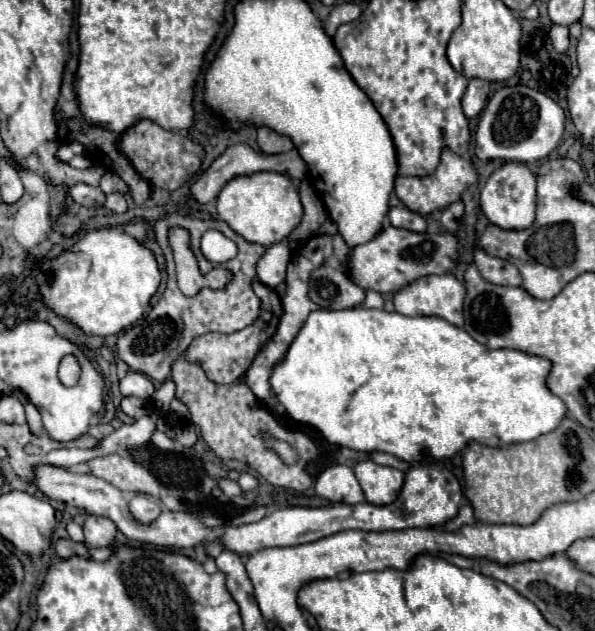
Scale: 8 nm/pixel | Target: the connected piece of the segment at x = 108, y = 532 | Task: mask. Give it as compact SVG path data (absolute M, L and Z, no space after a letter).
M88 516L84 522L84 536L86 536L86 544L90 548L112 546L112 542L116 538L116 524L110 518Z

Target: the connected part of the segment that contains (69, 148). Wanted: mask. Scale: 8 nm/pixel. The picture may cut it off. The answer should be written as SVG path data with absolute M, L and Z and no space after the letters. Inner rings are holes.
M72 142L72 144L62 144L58 150L56 150L56 160L58 162L70 162L72 156L76 154L84 154L84 146L78 144L78 142Z

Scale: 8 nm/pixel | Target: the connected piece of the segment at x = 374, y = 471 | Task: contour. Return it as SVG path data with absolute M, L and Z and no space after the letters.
M372 460L358 462L354 466L354 474L364 490L364 496L370 504L390 504L398 498L400 488L404 484L404 472L374 464Z

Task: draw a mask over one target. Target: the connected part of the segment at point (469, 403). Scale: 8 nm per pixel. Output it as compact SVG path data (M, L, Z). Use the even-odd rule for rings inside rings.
M354 306L354 308L344 308L344 310L314 310L302 324L300 332L296 334L284 358L272 368L270 386L278 402L286 408L286 412L296 422L304 422L318 428L330 444L346 446L358 452L386 452L410 464L410 462L424 460L420 454L422 448L428 448L428 460L444 460L456 454L458 450L464 450L470 440L476 440L488 446L510 446L512 442L526 442L526 440L538 438L540 434L552 432L560 424L560 420L566 416L566 404L546 388L548 372L550 372L550 362L546 358L530 356L520 350L506 350L506 348L490 350L482 346L480 342L476 342L466 330L456 328L438 316L404 316L400 312Z

